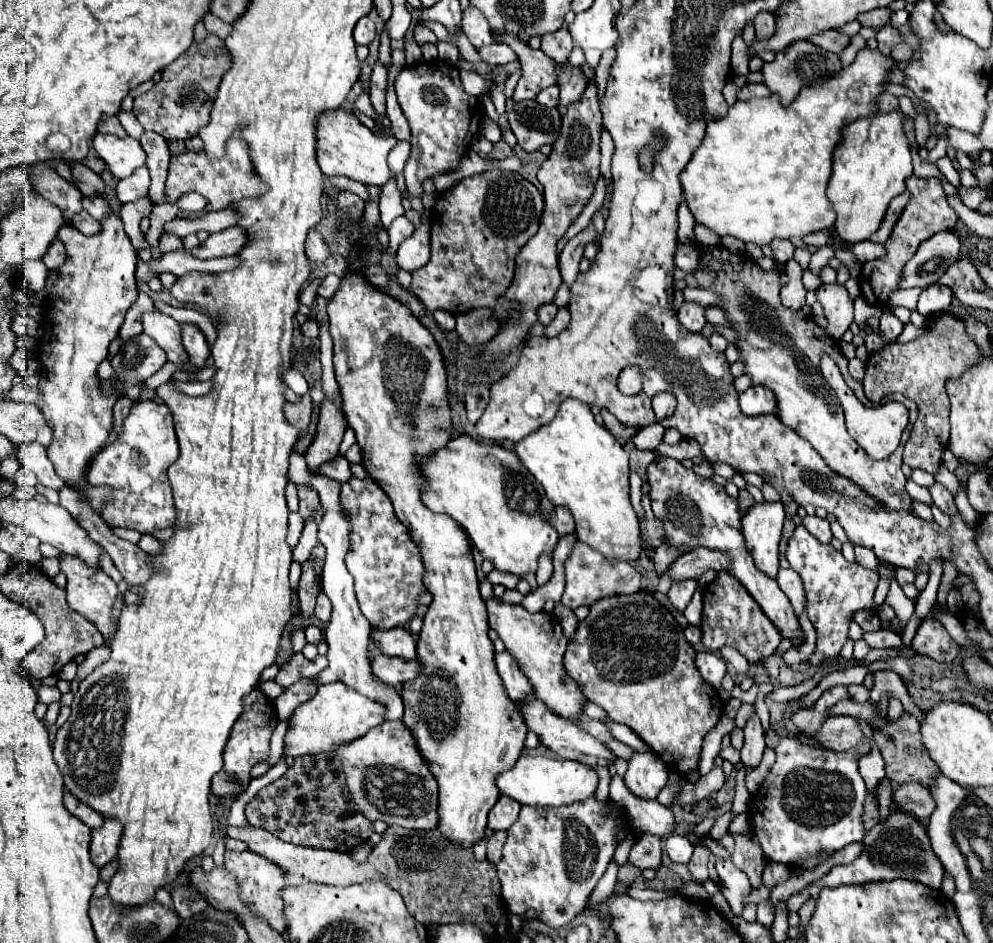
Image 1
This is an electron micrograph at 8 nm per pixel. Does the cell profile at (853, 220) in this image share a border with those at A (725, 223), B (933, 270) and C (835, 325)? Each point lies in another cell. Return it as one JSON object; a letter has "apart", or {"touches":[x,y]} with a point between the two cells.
{"A":{"touches":[831,166]},"B":"apart","C":"apart"}

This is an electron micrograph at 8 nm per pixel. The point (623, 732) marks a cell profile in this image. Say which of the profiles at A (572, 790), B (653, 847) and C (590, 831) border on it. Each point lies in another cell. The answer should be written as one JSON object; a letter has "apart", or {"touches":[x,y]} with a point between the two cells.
{"A":"apart","B":"apart","C":"apart"}

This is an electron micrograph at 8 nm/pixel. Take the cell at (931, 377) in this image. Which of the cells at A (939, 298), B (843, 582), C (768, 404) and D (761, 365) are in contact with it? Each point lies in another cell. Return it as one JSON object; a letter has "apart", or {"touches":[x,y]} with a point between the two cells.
{"A":{"touches":[938,313]},"B":"apart","C":"apart","D":{"touches":[912,423]}}

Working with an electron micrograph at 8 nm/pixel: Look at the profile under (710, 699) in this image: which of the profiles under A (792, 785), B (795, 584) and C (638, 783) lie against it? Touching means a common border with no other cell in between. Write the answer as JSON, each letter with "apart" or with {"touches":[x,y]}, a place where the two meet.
{"A":"apart","B":"apart","C":{"touches":[662,760]}}

